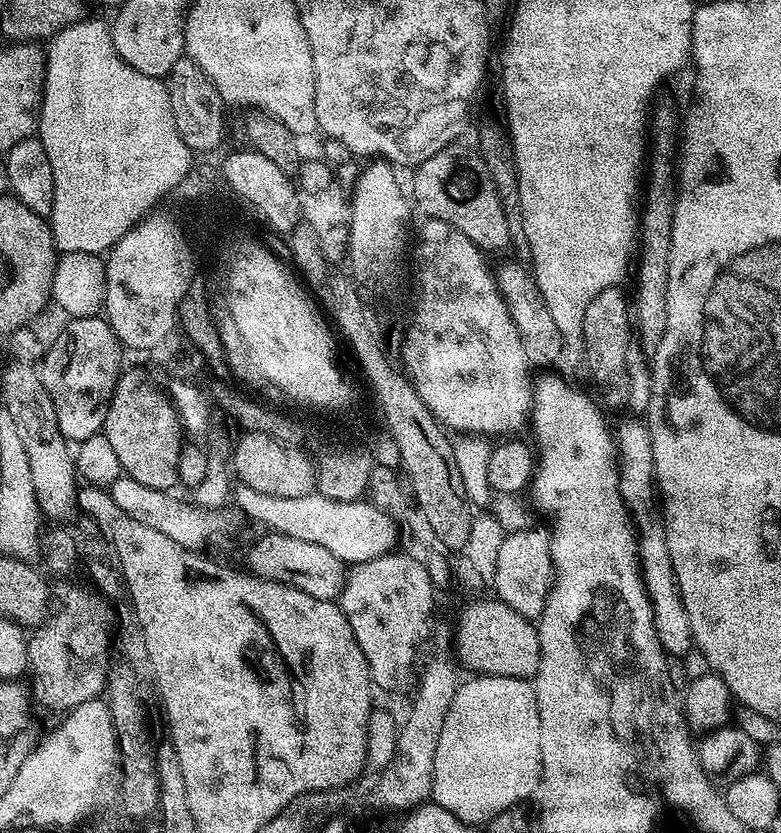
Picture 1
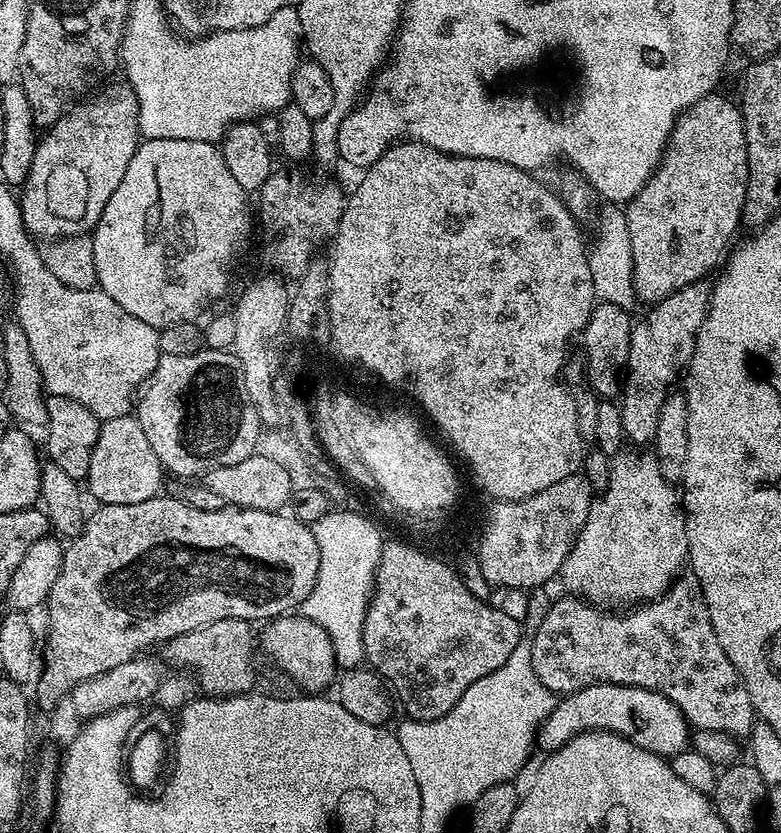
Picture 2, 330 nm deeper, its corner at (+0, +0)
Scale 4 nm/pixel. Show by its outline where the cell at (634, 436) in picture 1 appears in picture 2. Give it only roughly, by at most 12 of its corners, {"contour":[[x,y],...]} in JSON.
{"contour":[[621,451],[564,563],[605,610],[659,598],[688,558],[682,500]]}

